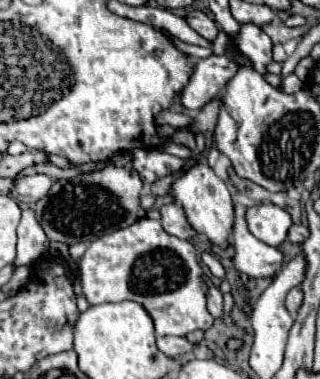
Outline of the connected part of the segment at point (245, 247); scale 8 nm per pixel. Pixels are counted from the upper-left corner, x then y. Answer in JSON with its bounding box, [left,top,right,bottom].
[233,204,285,279]

